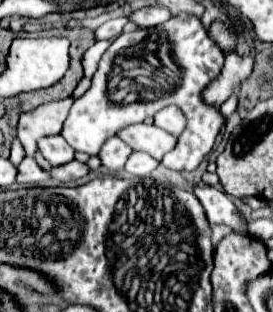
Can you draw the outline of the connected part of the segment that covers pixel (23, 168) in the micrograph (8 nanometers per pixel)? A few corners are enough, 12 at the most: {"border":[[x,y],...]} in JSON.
{"border":[[24,157],[18,165],[16,181],[37,186],[50,175],[36,165],[34,157]]}

